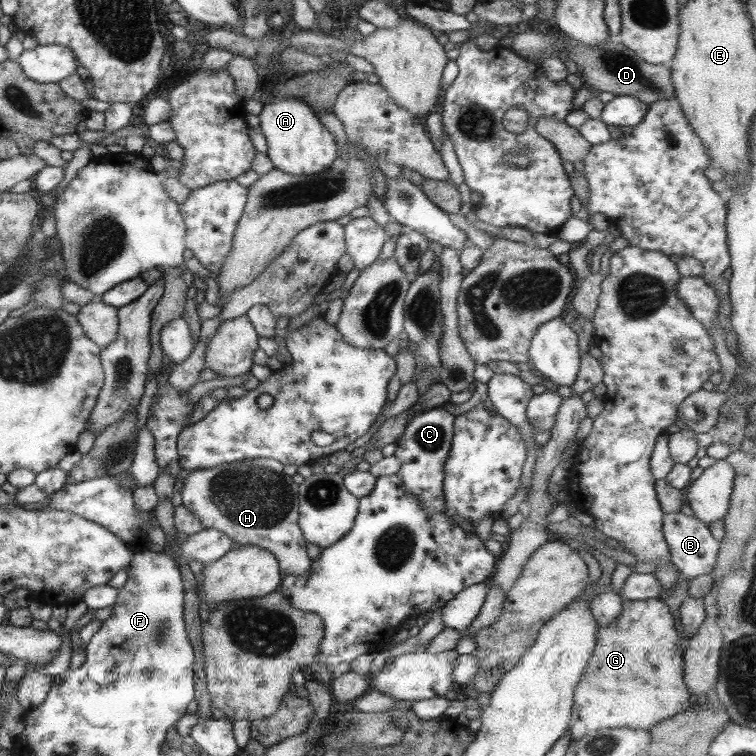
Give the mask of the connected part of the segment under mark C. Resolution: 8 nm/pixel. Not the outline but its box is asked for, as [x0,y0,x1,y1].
[393,405,454,515]

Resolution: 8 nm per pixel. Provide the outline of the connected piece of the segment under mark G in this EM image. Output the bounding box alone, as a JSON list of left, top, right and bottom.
[568,598,692,741]

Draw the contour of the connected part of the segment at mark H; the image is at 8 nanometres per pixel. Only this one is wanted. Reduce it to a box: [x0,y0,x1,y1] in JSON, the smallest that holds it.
[180,459,311,576]

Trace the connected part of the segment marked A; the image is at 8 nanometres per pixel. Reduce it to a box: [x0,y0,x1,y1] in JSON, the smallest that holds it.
[258,97,337,176]

